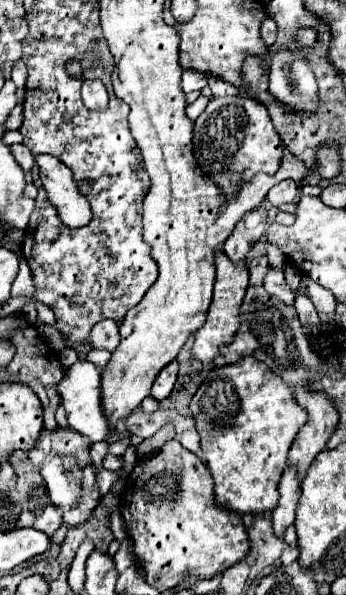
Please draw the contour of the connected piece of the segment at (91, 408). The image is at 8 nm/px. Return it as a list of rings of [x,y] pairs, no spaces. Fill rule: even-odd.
[[[77,360],[67,370],[63,382],[59,382],[57,388],[59,388],[59,394],[61,394],[63,408],[67,412],[69,426],[73,430],[77,430],[79,434],[87,436],[91,442],[107,440],[107,436],[111,434],[111,426],[109,426],[109,418],[105,416],[103,406],[101,406],[101,370],[87,360]]]

